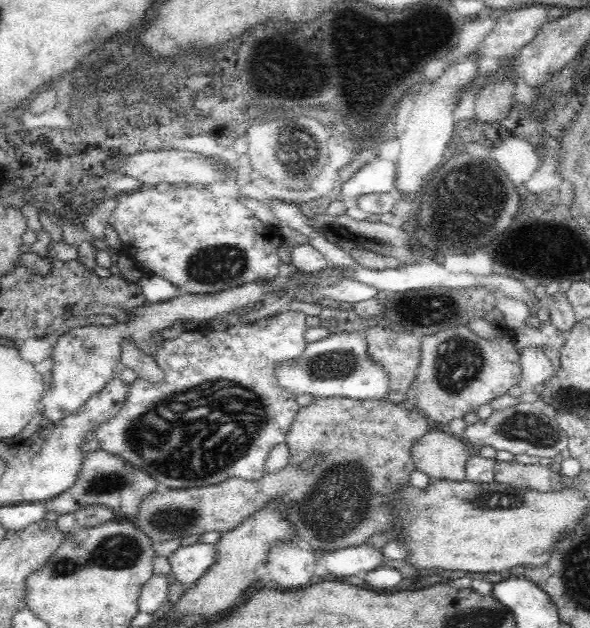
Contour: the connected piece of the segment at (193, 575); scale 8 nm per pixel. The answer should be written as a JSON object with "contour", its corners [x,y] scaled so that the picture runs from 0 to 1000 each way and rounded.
{"contour":[[[329,865],[303,871],[286,887],[288,909],[312,933],[322,936],[371,893],[369,873],[359,866]]]}

